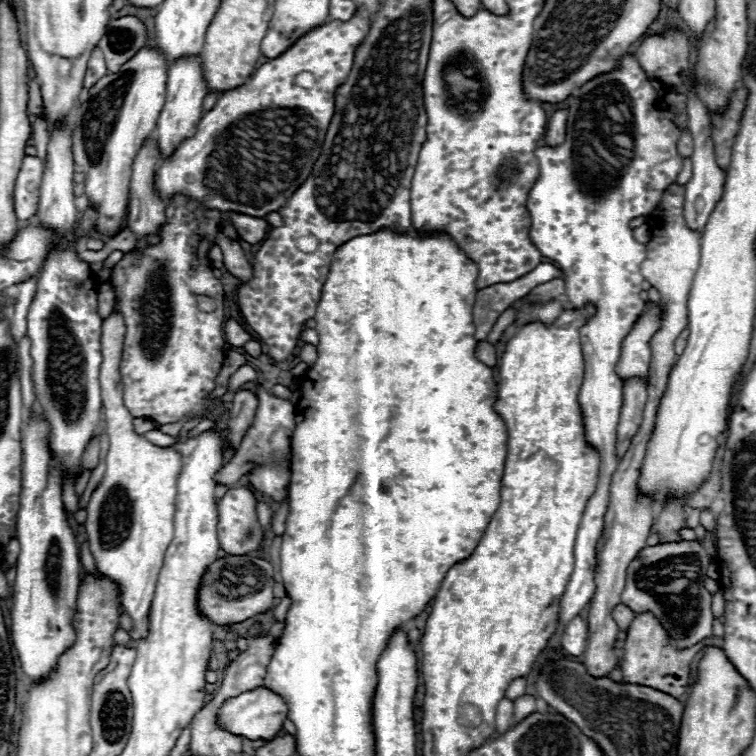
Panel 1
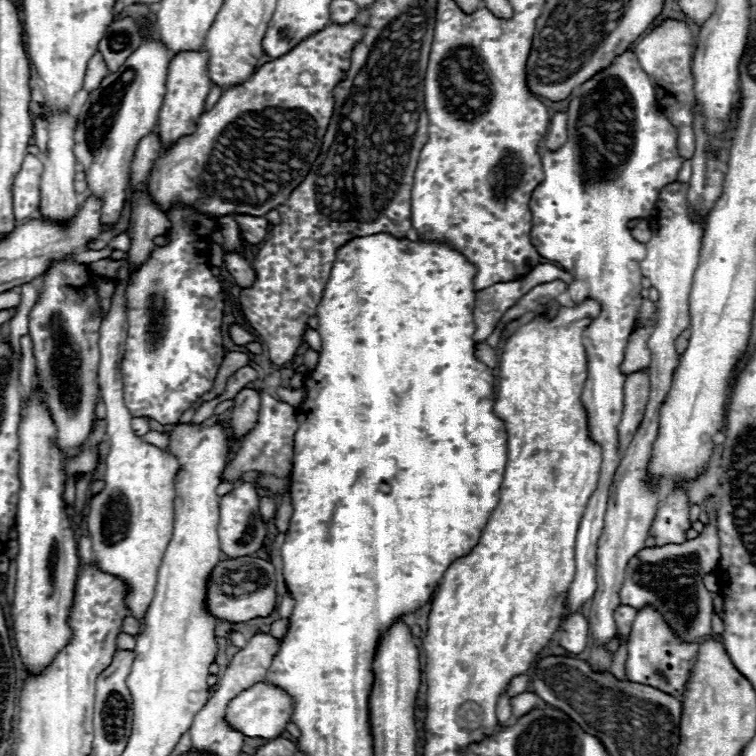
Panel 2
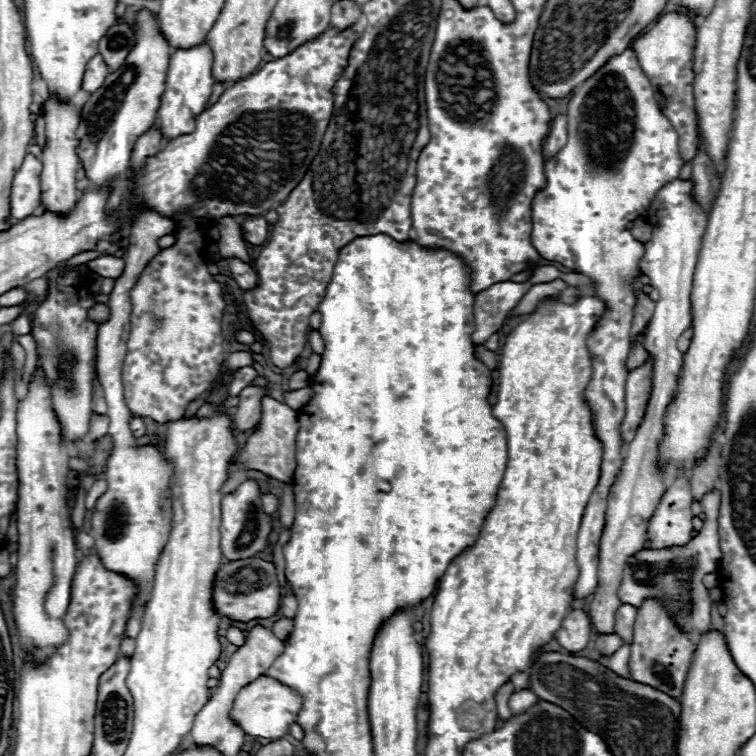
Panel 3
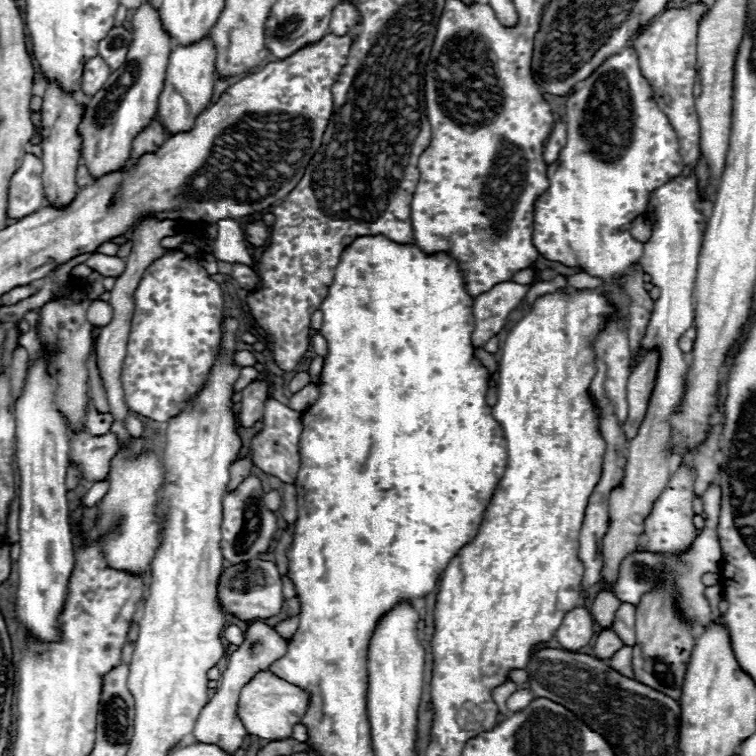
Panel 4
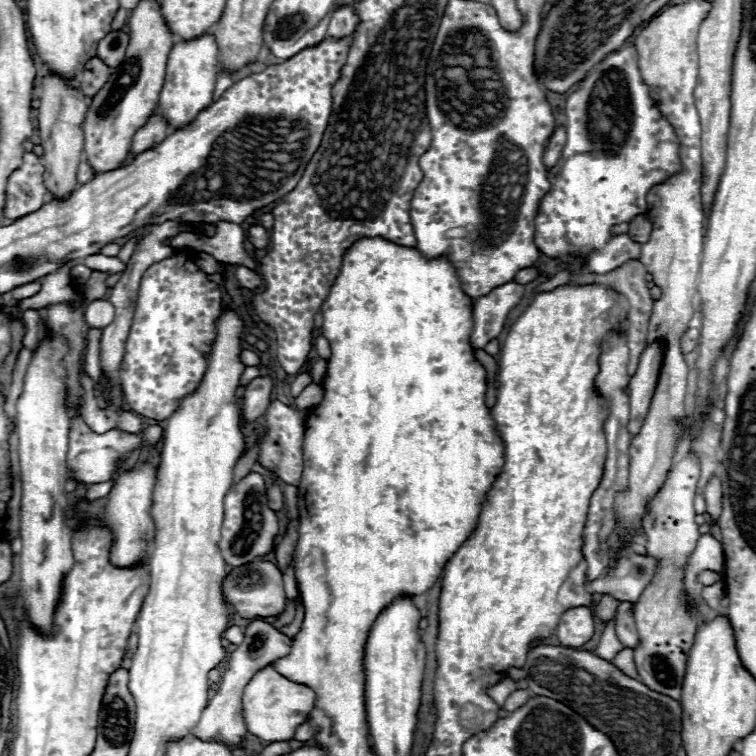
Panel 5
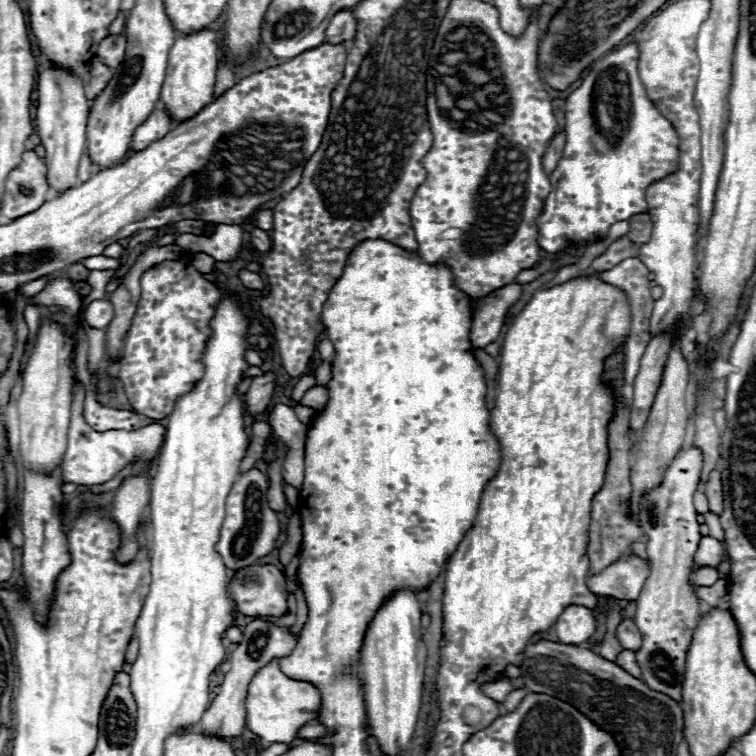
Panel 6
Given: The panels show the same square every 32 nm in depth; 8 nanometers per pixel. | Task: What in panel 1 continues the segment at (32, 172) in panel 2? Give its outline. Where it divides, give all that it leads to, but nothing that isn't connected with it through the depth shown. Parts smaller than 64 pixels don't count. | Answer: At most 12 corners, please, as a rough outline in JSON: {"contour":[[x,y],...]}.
{"contour":[[24,156],[14,184],[14,212],[28,220],[38,212],[42,160]]}

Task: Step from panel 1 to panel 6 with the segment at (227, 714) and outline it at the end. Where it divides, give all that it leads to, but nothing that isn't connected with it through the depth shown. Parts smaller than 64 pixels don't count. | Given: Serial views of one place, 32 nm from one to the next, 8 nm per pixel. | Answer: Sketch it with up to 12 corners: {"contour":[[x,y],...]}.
{"contour":[[274,658],[248,686],[246,724],[290,744],[316,720],[320,690]]}

